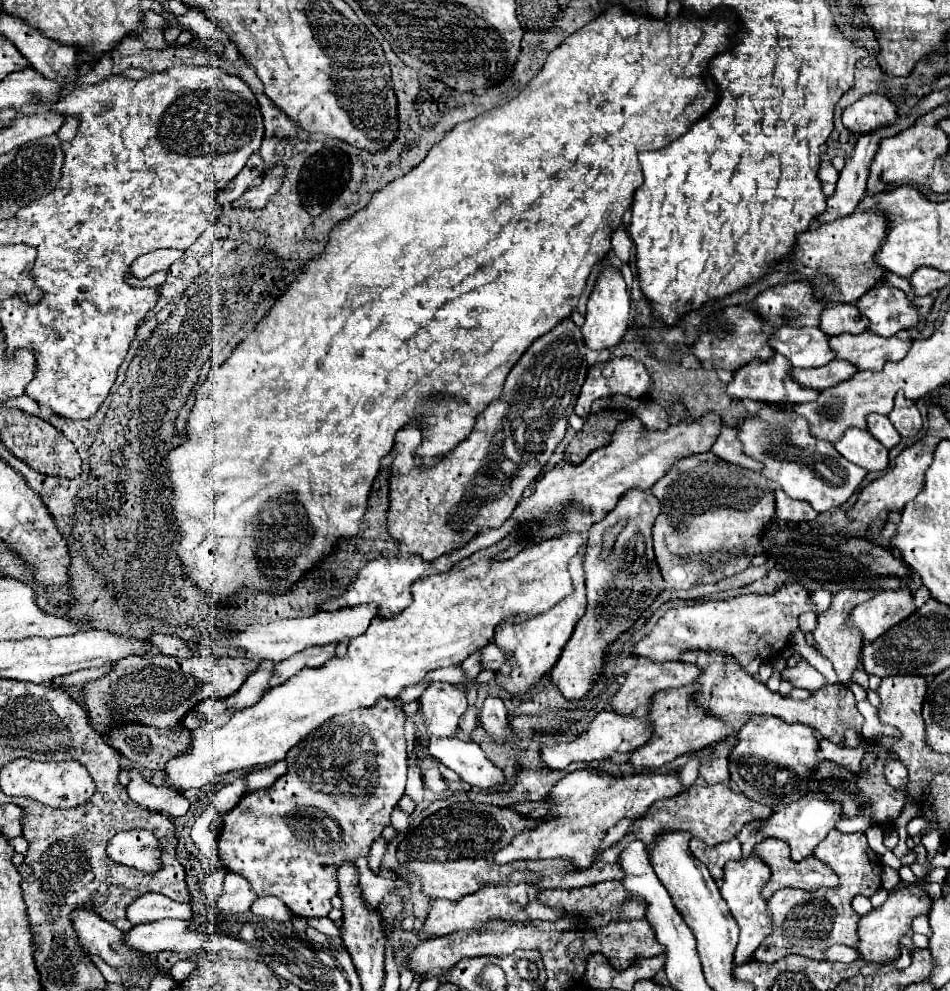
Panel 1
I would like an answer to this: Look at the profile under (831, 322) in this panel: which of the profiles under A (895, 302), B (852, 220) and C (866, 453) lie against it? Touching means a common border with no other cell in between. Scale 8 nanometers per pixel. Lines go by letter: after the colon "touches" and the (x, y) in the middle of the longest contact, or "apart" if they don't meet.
A: touches (863, 315)
B: touches (842, 302)
C: apart

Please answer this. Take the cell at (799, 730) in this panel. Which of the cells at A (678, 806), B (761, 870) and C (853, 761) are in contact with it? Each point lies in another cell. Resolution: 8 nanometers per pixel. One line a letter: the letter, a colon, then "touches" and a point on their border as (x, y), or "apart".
A: touches (750, 799)
B: apart
C: touches (818, 742)

